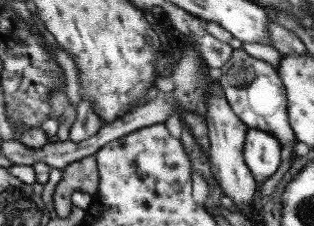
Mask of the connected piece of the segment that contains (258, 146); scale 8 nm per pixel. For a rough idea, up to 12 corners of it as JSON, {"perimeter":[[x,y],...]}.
{"perimeter":[[247,128],[242,159],[257,181],[268,179],[283,155],[267,131]]}

